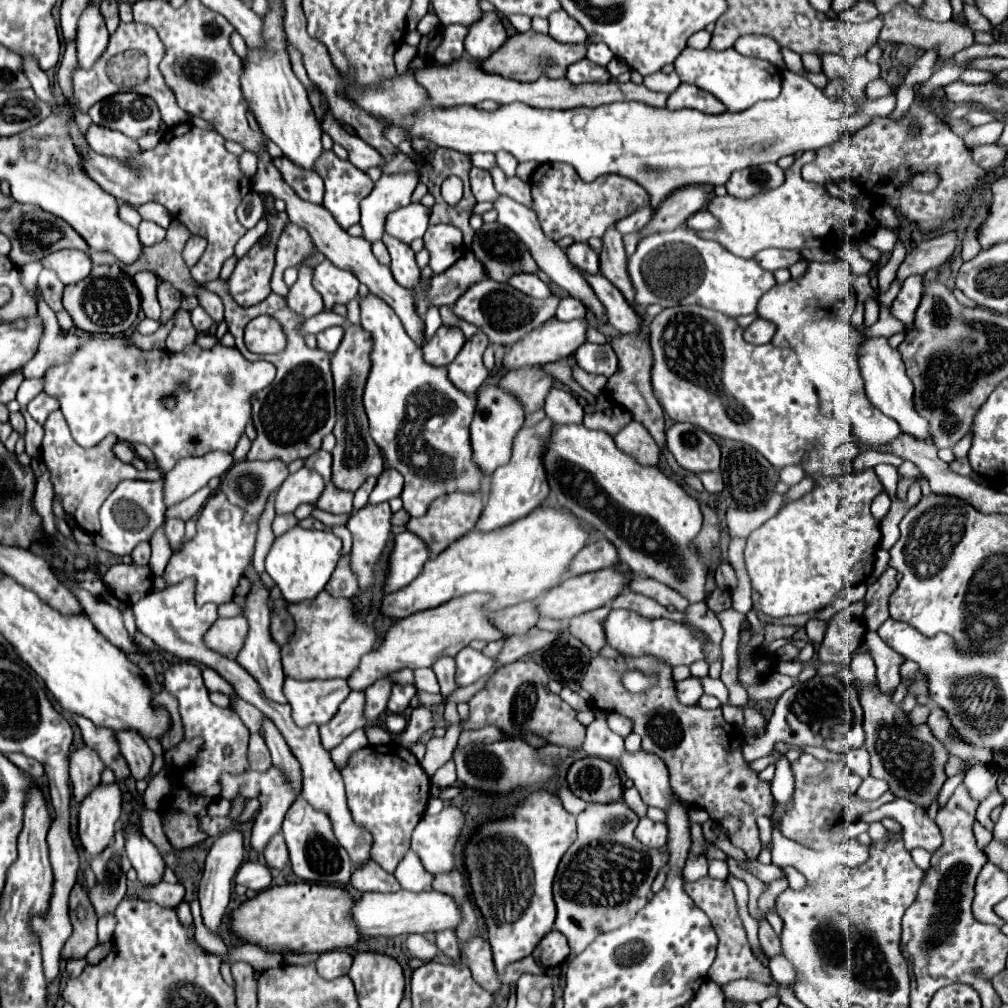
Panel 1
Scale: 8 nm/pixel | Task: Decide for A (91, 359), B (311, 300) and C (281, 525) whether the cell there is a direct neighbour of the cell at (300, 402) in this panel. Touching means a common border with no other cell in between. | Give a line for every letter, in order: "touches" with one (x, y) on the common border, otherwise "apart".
A: touches (265, 387)
B: touches (292, 310)
C: apart

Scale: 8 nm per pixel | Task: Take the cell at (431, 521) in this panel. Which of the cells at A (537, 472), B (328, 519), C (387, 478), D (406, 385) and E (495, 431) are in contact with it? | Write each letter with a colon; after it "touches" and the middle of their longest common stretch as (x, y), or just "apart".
A: touches (480, 512)
B: apart
C: apart
D: touches (442, 496)
E: apart

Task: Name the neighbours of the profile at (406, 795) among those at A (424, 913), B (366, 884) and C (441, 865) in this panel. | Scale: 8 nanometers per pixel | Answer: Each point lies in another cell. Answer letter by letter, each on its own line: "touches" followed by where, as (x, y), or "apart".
A: apart
B: touches (380, 866)
C: touches (413, 830)

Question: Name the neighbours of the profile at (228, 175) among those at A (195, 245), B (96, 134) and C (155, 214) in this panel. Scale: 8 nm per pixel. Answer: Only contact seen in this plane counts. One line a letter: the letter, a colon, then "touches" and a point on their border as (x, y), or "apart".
A: touches (205, 247)
B: touches (114, 156)
C: touches (159, 204)

